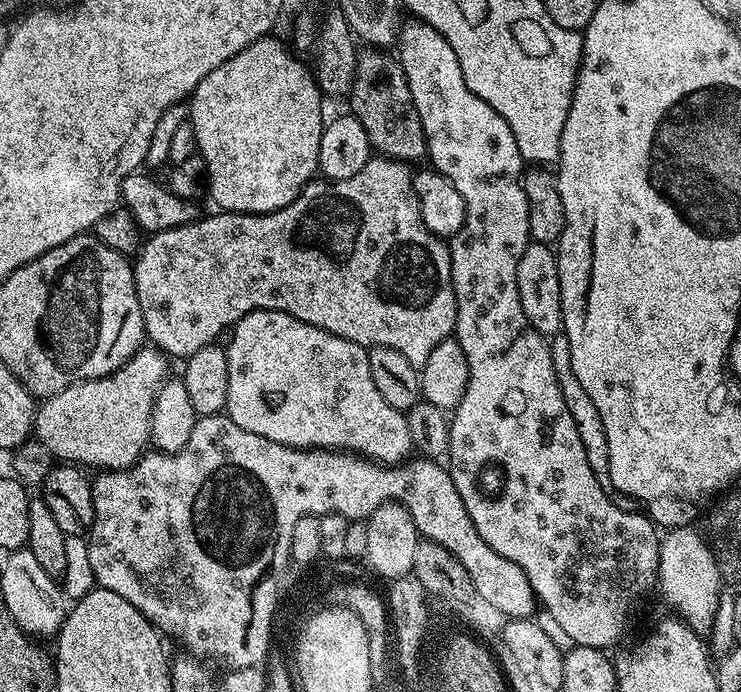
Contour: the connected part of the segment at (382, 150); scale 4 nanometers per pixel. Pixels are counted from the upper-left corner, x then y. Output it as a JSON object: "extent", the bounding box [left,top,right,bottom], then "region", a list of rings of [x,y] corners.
{"extent":[350,50,426,161],"region":[[[384,50],[364,51],[359,53],[356,61],[356,77],[350,93],[351,115],[362,122],[362,130],[366,130],[373,153],[389,160],[423,161],[426,145],[422,122],[418,118],[418,110],[414,106],[414,98],[399,59]]]}

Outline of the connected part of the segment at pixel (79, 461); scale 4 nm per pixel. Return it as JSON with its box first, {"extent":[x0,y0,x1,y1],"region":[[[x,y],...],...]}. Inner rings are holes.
{"extent":[34,346,170,470],"region":[[[142,346],[135,352],[134,355],[118,370],[114,370],[112,375],[103,376],[102,378],[94,378],[93,380],[84,380],[81,384],[72,384],[66,390],[62,390],[58,394],[47,397],[36,409],[36,423],[34,425],[34,439],[42,442],[42,446],[46,446],[46,450],[50,450],[50,454],[60,462],[67,462],[77,466],[85,466],[89,464],[95,470],[119,470],[121,468],[128,468],[135,464],[141,456],[144,455],[146,449],[150,444],[150,414],[154,406],[154,398],[160,393],[161,386],[164,381],[169,379],[170,372],[168,372],[168,364],[170,364],[169,357],[165,356],[159,348],[155,346]]]}

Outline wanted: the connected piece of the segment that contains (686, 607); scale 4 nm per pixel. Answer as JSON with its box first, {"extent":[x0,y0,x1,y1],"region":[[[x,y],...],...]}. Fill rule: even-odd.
{"extent":[659,526,723,635],"region":[[[692,526],[674,528],[661,539],[659,552],[659,591],[675,612],[700,635],[711,631],[714,614],[722,595],[723,580],[708,548],[707,539]]]}

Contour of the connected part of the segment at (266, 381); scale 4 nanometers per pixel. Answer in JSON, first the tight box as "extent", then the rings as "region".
{"extent":[226,308,414,466],"region":[[[259,308],[246,314],[231,329],[232,341],[226,344],[228,354],[228,369],[230,370],[230,386],[228,387],[228,406],[226,415],[230,417],[242,430],[250,430],[250,434],[262,434],[262,438],[270,438],[270,442],[278,442],[282,446],[302,448],[305,450],[347,450],[349,453],[364,457],[385,466],[399,466],[413,455],[414,447],[410,438],[409,426],[405,413],[399,412],[394,406],[382,398],[378,386],[374,386],[374,378],[370,378],[370,358],[368,348],[362,344],[355,344],[341,336],[330,334],[318,326],[310,326],[298,318],[278,310]]]}

